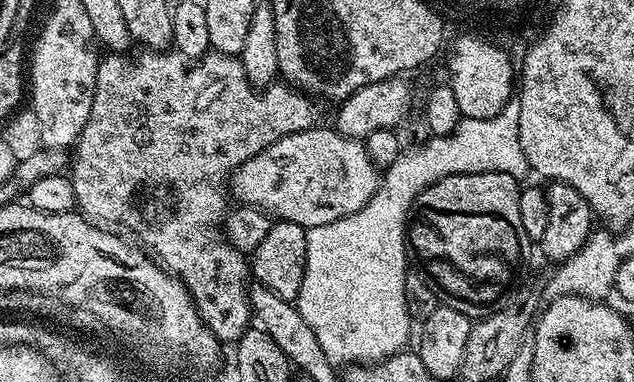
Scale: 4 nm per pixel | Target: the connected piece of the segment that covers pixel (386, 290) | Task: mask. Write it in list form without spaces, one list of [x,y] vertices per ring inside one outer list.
[[[516,98],[509,99],[503,110],[491,118],[462,118],[449,136],[429,136],[426,141],[426,144],[421,144],[410,152],[409,149],[402,151],[400,158],[384,169],[383,179],[377,185],[377,193],[370,198],[367,206],[355,210],[355,214],[347,214],[347,218],[327,222],[327,226],[315,226],[305,233],[305,273],[295,305],[307,325],[311,326],[312,333],[319,338],[323,353],[334,366],[376,364],[377,361],[386,360],[388,356],[402,351],[408,345],[405,343],[409,340],[411,317],[405,297],[407,225],[409,211],[422,190],[443,178],[459,174],[502,172],[524,178],[531,172],[523,154],[523,146],[519,142],[519,102]]]

